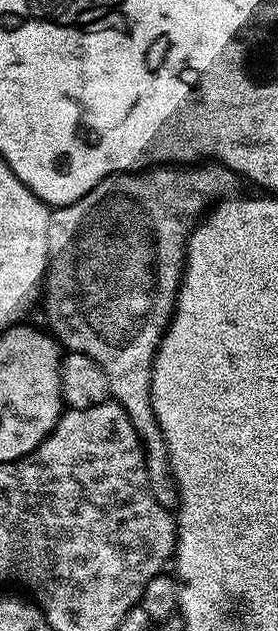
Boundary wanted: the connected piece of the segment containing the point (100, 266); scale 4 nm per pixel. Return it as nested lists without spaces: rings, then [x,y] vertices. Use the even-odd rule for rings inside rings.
[[[202,162],[197,166],[155,166],[123,172],[107,176],[76,203],[53,209],[48,222],[44,304],[46,300],[49,331],[66,352],[79,352],[92,358],[92,362],[108,374],[113,403],[125,410],[142,440],[152,498],[171,510],[178,507],[178,484],[170,469],[166,439],[152,410],[150,383],[154,356],[162,335],[170,325],[170,317],[174,315],[174,305],[178,303],[178,288],[182,284],[182,269],[186,263],[186,241],[207,209],[239,191],[238,183],[238,173],[217,162]]]

